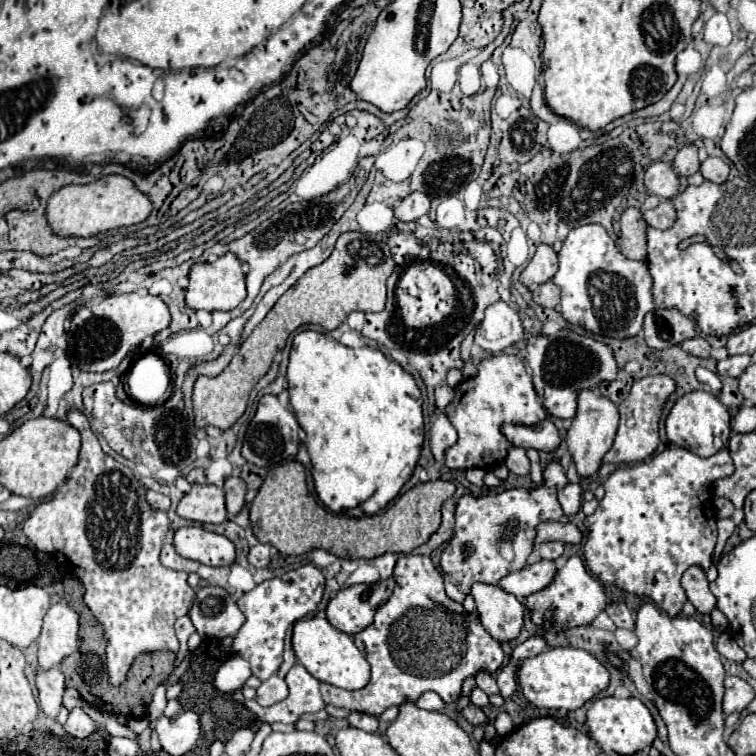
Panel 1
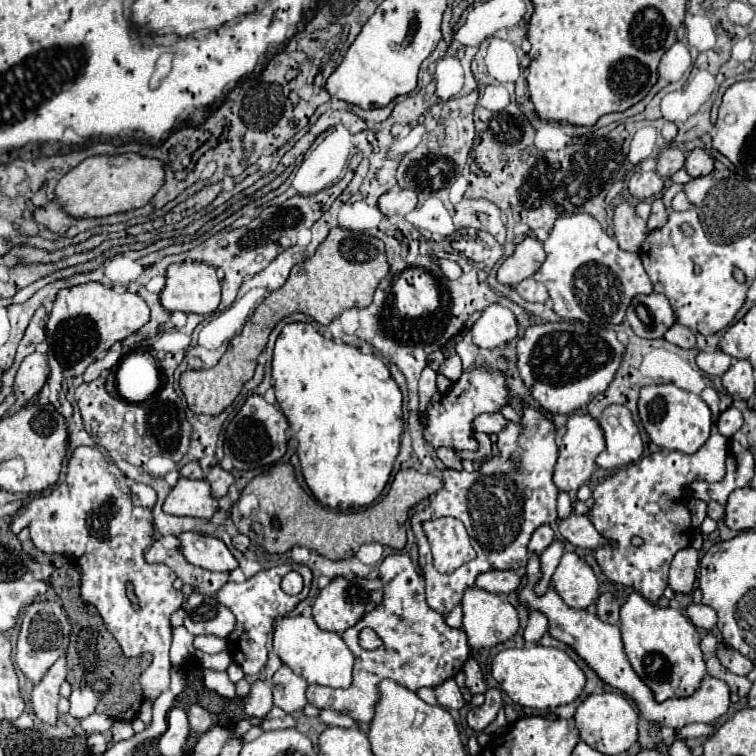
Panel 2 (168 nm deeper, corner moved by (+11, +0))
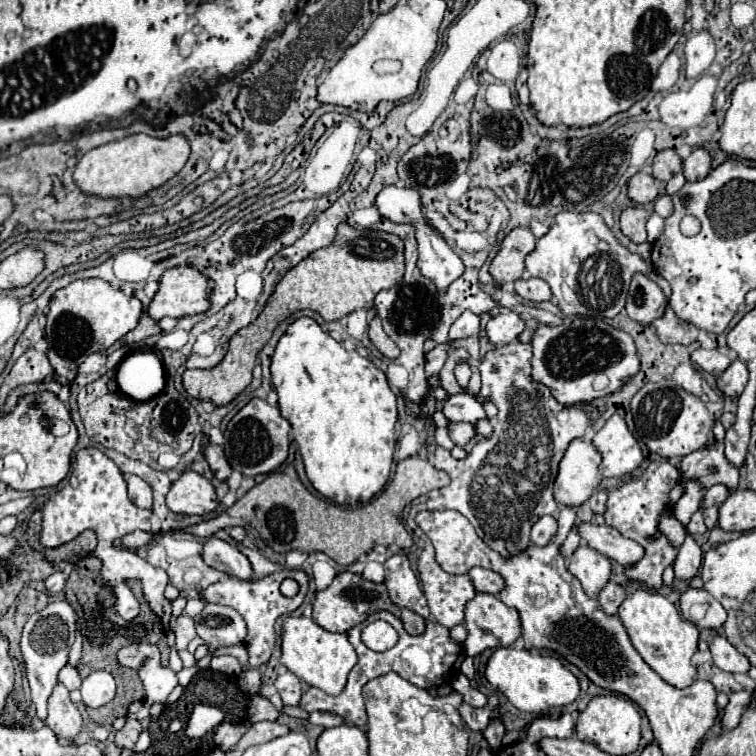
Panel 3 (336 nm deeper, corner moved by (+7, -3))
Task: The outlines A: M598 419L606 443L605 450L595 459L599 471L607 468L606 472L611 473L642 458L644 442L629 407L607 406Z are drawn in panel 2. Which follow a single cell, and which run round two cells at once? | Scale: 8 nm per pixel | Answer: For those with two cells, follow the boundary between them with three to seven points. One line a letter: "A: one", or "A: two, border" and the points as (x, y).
A: one

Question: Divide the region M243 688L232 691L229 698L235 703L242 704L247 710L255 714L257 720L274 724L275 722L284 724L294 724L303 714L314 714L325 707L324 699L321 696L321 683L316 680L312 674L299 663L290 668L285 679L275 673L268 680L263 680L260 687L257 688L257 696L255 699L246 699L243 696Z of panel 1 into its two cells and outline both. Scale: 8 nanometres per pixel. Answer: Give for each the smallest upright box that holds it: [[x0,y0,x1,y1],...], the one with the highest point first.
[[229,663,325,724],[257,673,289,707]]

